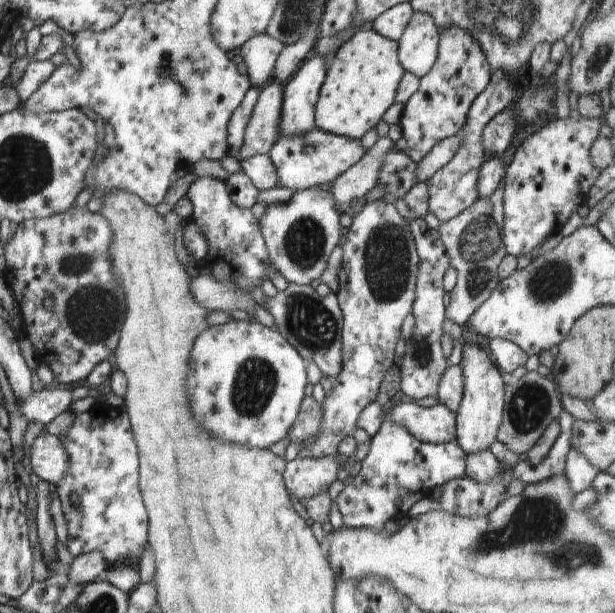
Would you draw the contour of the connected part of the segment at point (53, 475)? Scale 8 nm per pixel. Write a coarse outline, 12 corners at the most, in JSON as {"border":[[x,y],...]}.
{"border":[[46,431],[31,446],[29,460],[40,480],[55,486],[67,476],[69,456]]}

